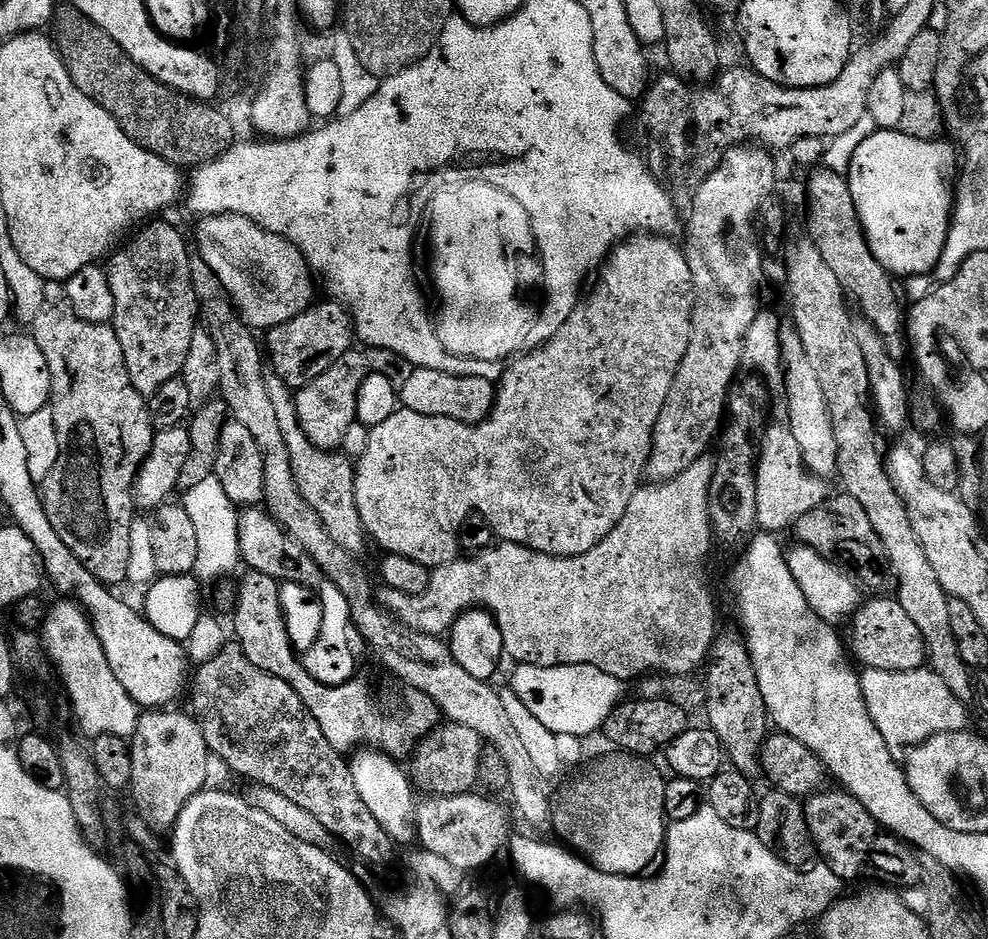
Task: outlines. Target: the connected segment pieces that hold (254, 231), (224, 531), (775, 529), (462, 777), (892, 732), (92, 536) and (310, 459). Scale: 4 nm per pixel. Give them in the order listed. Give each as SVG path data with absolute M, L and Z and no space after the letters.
M233 212L206 216L199 223L196 228L199 259L218 274L232 305L249 328L267 330L282 322L290 322L290 318L312 307L314 272L296 245Z
M214 474L198 482L197 486L187 489L183 495L184 509L193 519L194 530L198 533L198 562L195 575L204 582L207 580L223 581L242 564L238 542L239 511Z
M769 423L764 435L762 447L759 450L759 460L756 462L757 480L757 520L756 523L765 533L780 534L783 528L791 529L802 514L817 508L824 500L829 499L830 491L823 479L808 470L804 464L802 454L798 450L798 442L794 442L794 434L789 430L787 423Z
M441 723L428 736L420 741L411 757L410 779L417 789L433 796L460 796L472 792L478 784L478 762L482 762L485 742L470 726Z
M927 667L913 672L869 668L861 675L860 685L866 698L866 710L870 710L878 734L882 734L886 746L894 750L911 750L938 734L962 732L969 727L965 701L954 695L950 686L946 686L946 682Z
M48 282L43 285L38 314L30 321L30 328L32 328L30 329L32 339L38 342L42 354L46 354L46 366L50 370L52 379L50 407L53 410L54 424L57 426L58 446L60 447L58 460L42 483L44 512L50 518L50 526L54 526L58 538L62 538L62 542L66 542L69 550L88 567L90 574L94 574L94 578L98 578L102 584L109 586L117 586L116 584L120 583L123 585L127 581L130 570L130 530L134 517L136 476L139 474L145 458L150 454L152 443L158 433L154 427L149 401L141 392L134 390L134 382L130 382L130 374L126 370L126 358L122 354L122 342L118 342L118 334L113 330L111 323L95 324L78 318L78 314L74 314L74 310L70 306L68 293L63 283Z
M274 374L265 375L264 381L270 394L270 402L274 406L274 414L278 414L282 438L286 438L290 466L294 470L294 478L298 482L302 498L306 498L306 502L314 506L318 518L322 518L322 526L330 530L334 542L338 542L347 552L360 554L360 551L370 544L370 540L364 531L364 523L356 505L356 470L353 461L339 451L314 446L298 420L293 389Z

